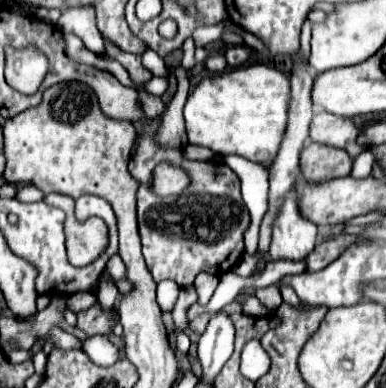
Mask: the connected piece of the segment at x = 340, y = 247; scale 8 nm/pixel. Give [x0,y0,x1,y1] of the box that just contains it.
[305,236,357,272]

